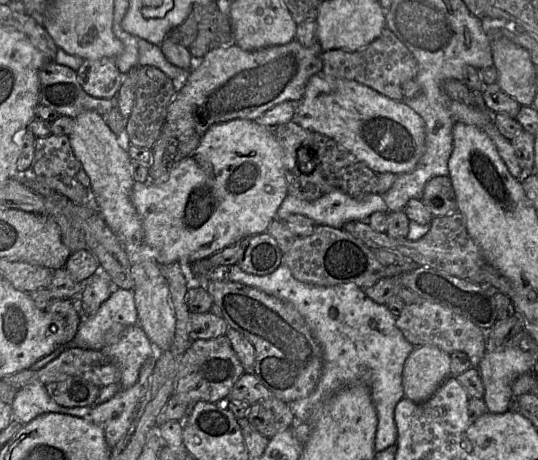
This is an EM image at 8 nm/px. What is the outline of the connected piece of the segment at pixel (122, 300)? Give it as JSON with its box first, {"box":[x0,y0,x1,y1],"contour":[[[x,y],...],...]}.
{"box":[30,289,138,370],"contour":[[[116,289],[111,296],[103,302],[97,313],[93,317],[86,317],[80,314],[80,325],[74,339],[60,346],[51,354],[36,361],[30,369],[39,370],[43,366],[57,358],[62,352],[70,348],[81,348],[102,351],[103,348],[117,342],[122,331],[128,326],[138,323],[138,313],[135,306],[134,293],[132,290]]]}

